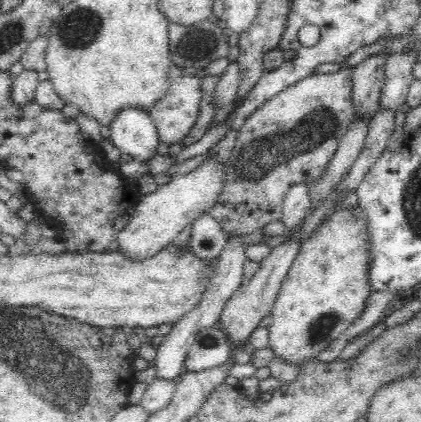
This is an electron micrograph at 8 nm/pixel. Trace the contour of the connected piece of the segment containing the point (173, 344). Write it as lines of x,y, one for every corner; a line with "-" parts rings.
229,234
227,243
223,251
217,257
215,263
213,277
207,283
207,289
201,297
201,301
195,305
193,311
189,311
183,315
179,321
172,324
171,331
164,335
163,341
159,343
157,353
154,357
155,369
159,378
177,380
184,373
184,361
187,353
195,343
195,337
199,331
211,327
215,322
220,321
220,315
227,300
235,293
235,290
241,285
241,277
243,275
243,263
246,260
246,249
243,246
243,235

